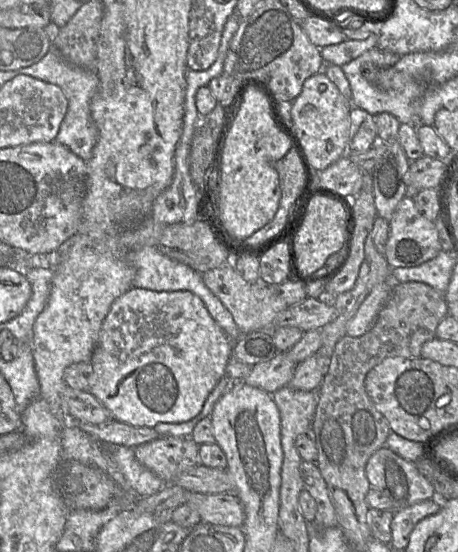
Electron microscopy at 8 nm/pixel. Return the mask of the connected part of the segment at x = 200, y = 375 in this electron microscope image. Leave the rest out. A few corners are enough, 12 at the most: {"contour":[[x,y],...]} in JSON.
{"contour":[[190,291],[112,303],[88,392],[154,428],[201,412],[233,341]]}

